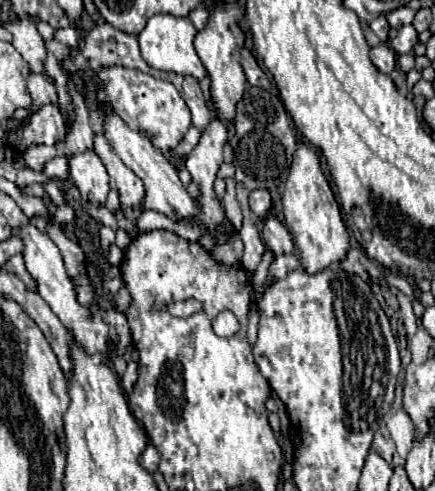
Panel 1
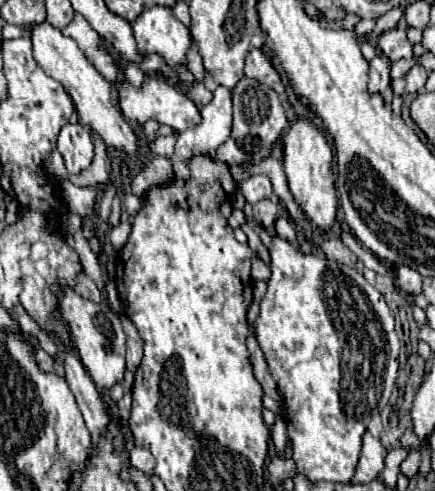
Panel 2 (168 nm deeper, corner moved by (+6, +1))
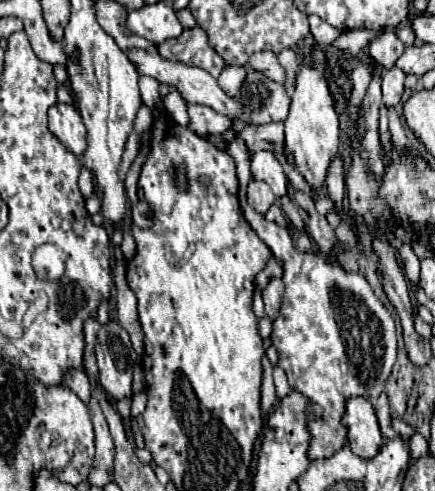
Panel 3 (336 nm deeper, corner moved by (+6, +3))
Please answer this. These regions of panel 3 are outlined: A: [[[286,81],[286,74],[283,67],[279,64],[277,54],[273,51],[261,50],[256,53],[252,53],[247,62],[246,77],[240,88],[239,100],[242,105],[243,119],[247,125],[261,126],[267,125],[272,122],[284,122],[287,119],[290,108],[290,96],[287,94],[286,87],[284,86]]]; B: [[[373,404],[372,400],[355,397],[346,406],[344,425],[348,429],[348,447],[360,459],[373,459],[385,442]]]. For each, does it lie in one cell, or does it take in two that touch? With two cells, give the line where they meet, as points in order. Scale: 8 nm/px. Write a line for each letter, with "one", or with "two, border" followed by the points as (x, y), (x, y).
A: two, border (247, 68), (251, 67), (258, 72), (262, 72), (267, 77), (283, 85)
B: one

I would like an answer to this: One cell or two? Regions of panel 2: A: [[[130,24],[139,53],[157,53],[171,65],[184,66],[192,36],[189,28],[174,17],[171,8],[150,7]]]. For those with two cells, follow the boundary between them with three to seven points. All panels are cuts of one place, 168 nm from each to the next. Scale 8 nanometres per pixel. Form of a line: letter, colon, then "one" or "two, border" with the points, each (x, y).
A: one

